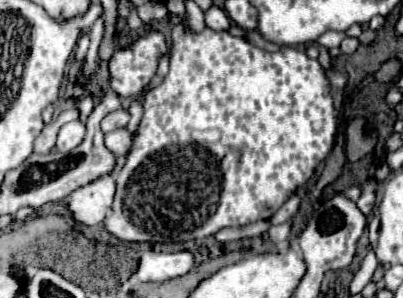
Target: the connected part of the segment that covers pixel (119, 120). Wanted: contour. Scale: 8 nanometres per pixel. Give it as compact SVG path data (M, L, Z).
M124 108L114 110L114 112L110 112L110 114L100 122L100 128L102 128L102 132L104 132L104 134L106 134L106 132L112 132L112 130L116 130L116 128L126 126L128 118L130 118L128 110L124 110Z

